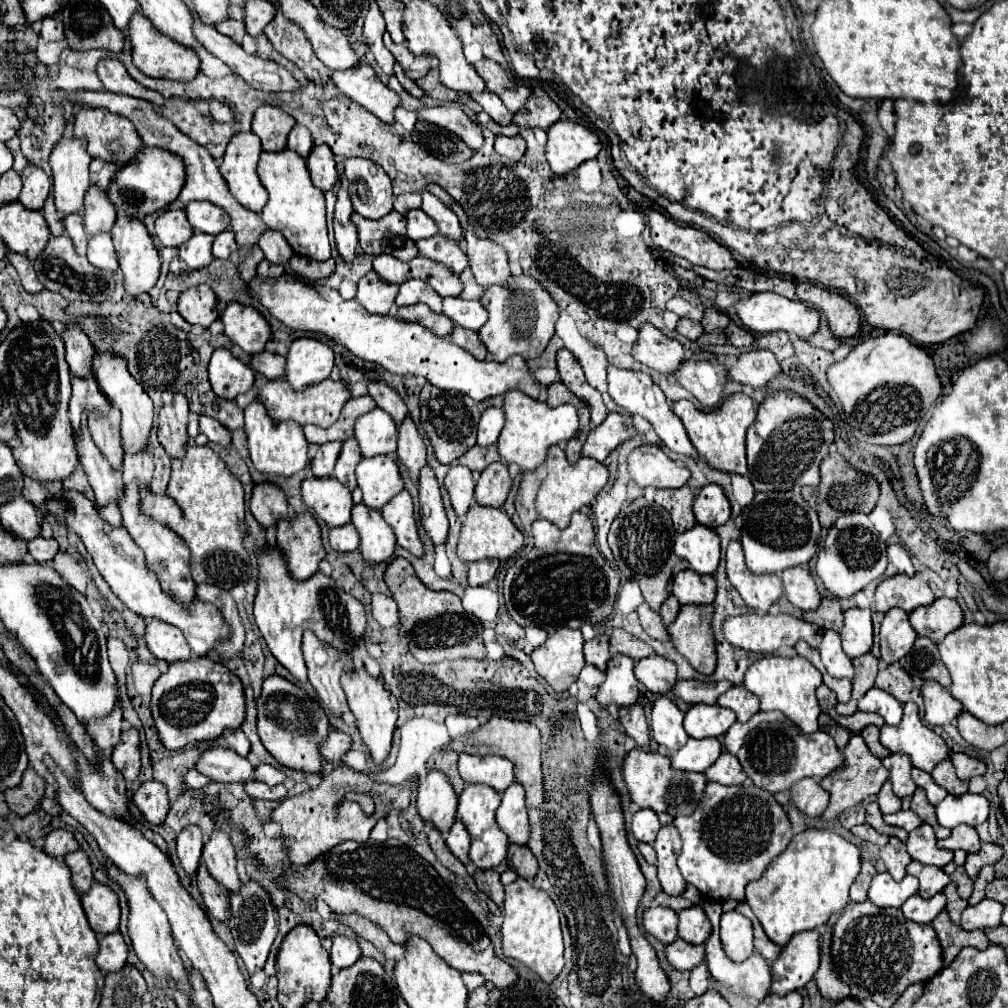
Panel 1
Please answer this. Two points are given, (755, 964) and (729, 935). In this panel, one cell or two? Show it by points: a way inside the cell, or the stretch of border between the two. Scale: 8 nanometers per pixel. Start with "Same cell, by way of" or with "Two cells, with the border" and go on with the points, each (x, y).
Two cells, with the border (723, 913), (719, 922), (719, 938), (726, 955), (732, 961), (742, 962), (755, 952)

